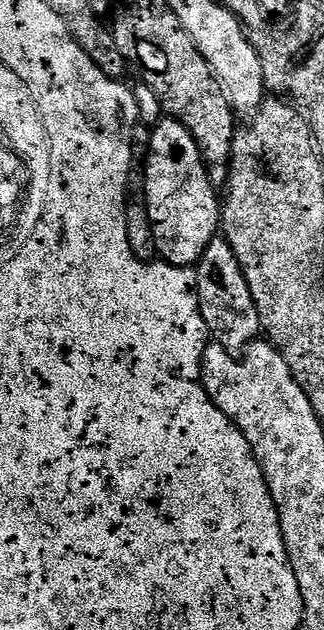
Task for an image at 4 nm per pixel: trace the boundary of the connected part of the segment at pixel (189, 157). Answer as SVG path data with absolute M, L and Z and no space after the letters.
M167 118L156 128L152 136L152 153L144 168L144 204L148 207L148 220L152 223L152 236L160 243L160 252L165 261L181 266L199 265L204 252L217 239L222 228L222 200L216 197L218 188L208 176L208 166L200 149L200 144L192 136L190 128L179 119Z

